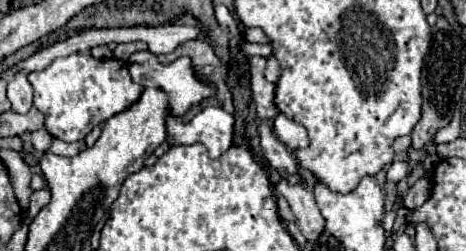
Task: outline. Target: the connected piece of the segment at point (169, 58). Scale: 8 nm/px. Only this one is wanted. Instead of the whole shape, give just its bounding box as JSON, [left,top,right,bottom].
[159,40,221,74]

